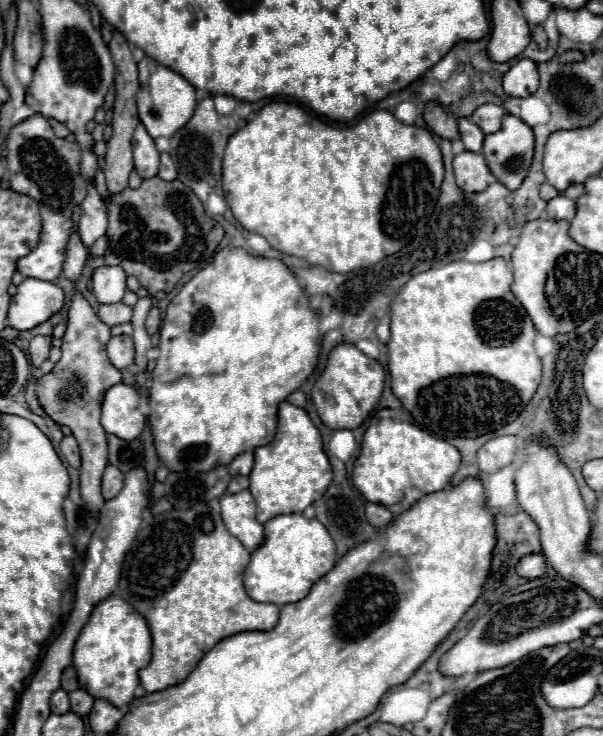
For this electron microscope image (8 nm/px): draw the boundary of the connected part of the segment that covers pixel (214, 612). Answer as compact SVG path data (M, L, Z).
M208 507L170 509L154 517L150 533L128 553L120 585L116 589L118 595L146 617L152 631L152 661L140 671L140 683L148 693L182 683L198 665L202 655L218 641L242 631L270 631L276 625L280 615L278 605L252 601L244 591L242 575L248 561L250 551L226 531L218 511Z

